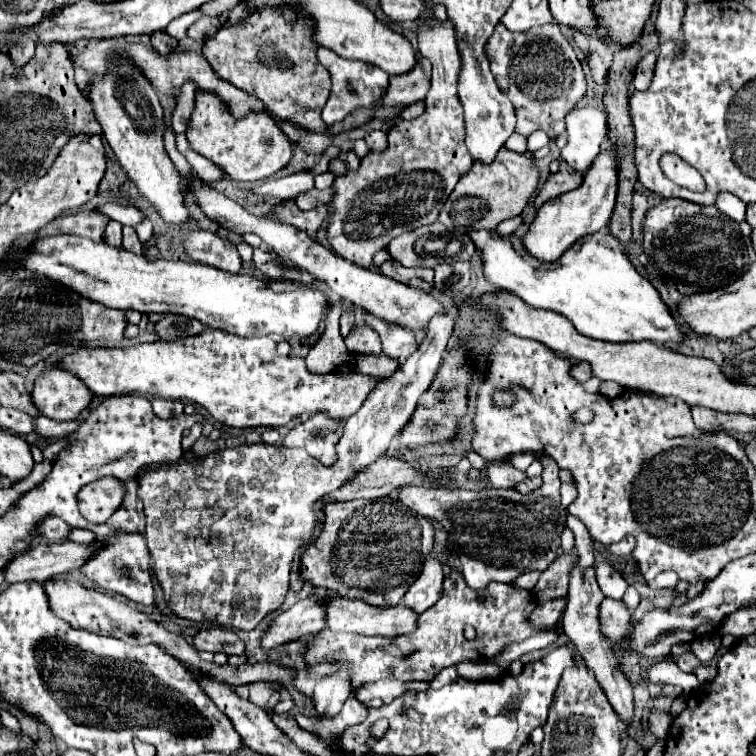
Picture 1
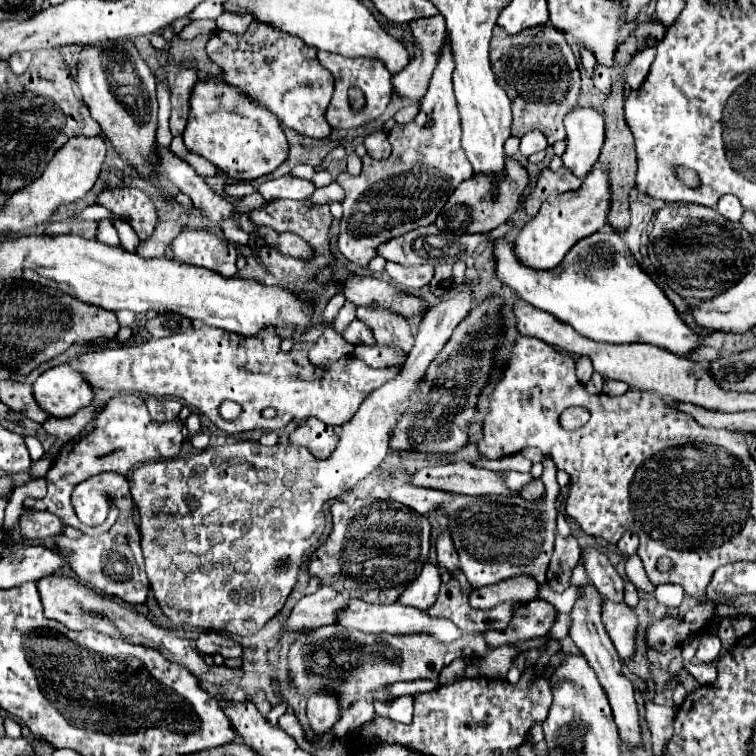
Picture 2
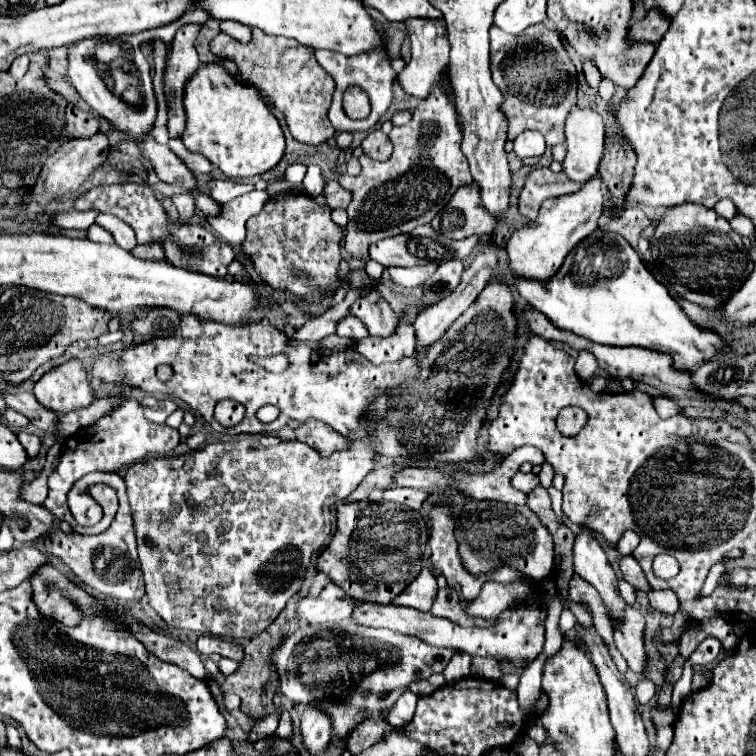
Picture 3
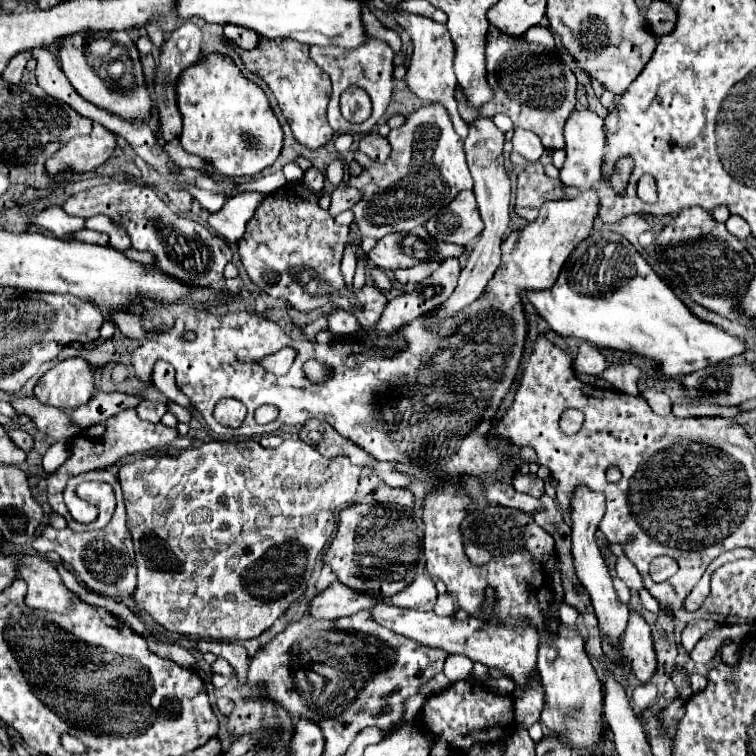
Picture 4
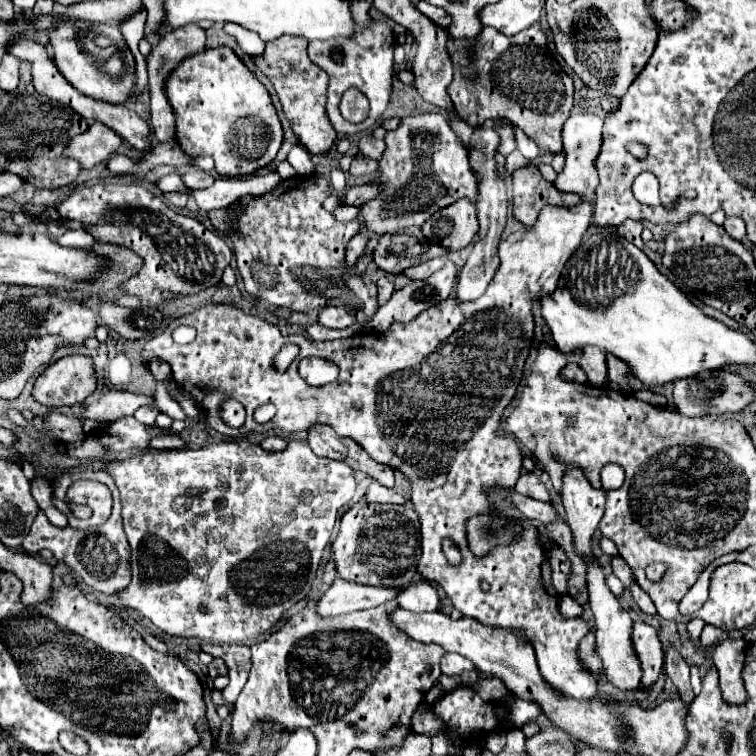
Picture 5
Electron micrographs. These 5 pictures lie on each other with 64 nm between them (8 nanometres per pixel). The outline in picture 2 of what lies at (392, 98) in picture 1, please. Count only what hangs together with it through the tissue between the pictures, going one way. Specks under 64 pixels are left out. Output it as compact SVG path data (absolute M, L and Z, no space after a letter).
M442 16L408 22L414 36L414 58L402 72L394 74L392 78L392 86L398 94L412 100L420 100L426 94L432 72L446 44L446 36L434 36L442 30L446 32L446 22L442 22Z

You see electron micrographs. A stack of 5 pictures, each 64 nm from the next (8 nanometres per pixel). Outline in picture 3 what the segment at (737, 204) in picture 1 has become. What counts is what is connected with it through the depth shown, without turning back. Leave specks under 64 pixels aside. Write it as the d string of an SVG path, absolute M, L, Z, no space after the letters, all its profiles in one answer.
M720 200L720 202L714 206L714 210L716 210L718 216L722 216L722 218L726 218L726 220L732 220L732 218L736 216L736 208L734 208L734 204L732 204L730 200Z

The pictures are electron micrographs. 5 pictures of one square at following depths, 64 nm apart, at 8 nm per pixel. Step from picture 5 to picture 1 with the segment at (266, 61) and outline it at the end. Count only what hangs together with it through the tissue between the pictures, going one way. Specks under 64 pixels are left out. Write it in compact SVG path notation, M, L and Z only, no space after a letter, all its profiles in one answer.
M260 8L254 12L248 20L244 20L240 26L230 26L230 28L220 28L214 36L210 36L204 42L204 56L214 68L214 72L222 78L240 88L246 94L256 96L262 104L266 104L268 112L278 116L284 122L298 124L308 132L324 134L328 126L324 124L320 112L330 96L330 72L318 62L316 58L316 44L310 40L310 30L304 24L290 26L282 20L280 12L274 8Z

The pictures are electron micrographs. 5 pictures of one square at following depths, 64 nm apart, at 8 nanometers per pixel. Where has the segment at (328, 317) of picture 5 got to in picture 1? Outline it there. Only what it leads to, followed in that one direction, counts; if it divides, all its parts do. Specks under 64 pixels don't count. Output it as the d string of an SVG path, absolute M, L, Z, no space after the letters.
M356 324L350 330L350 334L346 336L346 346L350 348L352 354L368 354L368 352L378 354L382 350L378 334L366 324L362 324L362 326Z

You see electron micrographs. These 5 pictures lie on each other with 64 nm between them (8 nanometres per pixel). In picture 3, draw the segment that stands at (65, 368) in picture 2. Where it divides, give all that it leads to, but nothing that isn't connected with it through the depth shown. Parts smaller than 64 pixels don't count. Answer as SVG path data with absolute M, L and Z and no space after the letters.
M68 360L46 372L34 384L34 396L42 402L42 406L54 412L78 410L94 400L88 370L80 360Z

